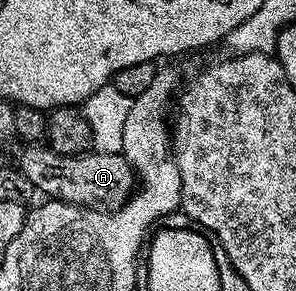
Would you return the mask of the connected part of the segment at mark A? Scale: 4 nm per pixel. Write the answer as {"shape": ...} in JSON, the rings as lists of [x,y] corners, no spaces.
{"shape":[[[27,144],[16,161],[17,168],[34,185],[39,194],[70,205],[109,211],[119,209],[130,199],[136,185],[136,174],[121,153],[91,151],[80,155],[60,155],[45,144]]]}

